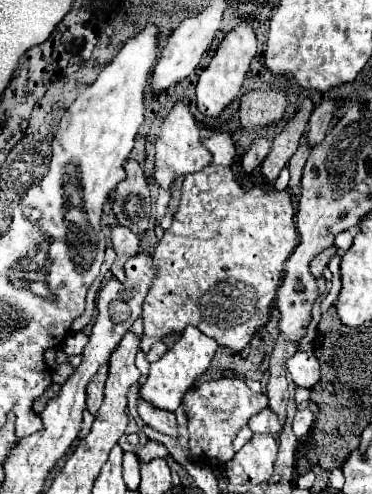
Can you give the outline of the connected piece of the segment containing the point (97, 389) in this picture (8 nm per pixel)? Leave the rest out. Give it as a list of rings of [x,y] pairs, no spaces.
[[[101,365],[97,375],[87,385],[87,409],[91,415],[95,415],[103,403],[103,387],[107,381],[107,365]]]

